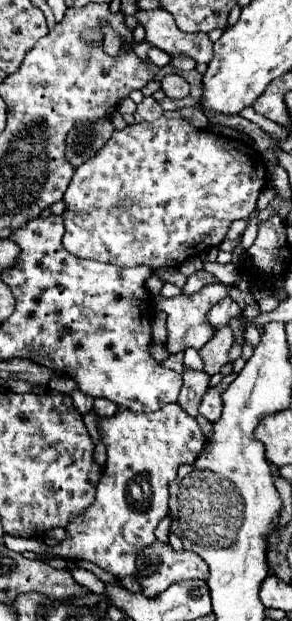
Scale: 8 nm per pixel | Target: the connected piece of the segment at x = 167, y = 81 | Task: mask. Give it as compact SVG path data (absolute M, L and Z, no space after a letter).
M167 74L161 80L161 90L173 100L189 96L189 84L187 84L187 80L181 74Z

